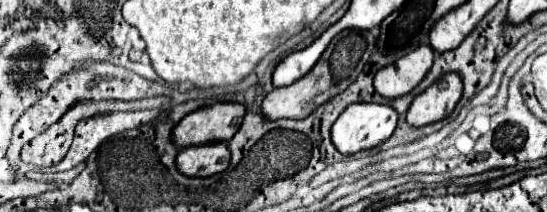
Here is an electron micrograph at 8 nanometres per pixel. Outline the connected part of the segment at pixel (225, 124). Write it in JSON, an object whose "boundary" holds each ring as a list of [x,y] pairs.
{"boundary":[[[216,102],[212,106],[198,108],[184,116],[174,128],[174,142],[180,148],[214,140],[228,142],[234,132],[238,132],[242,116],[246,116],[246,106],[236,102]]]}

